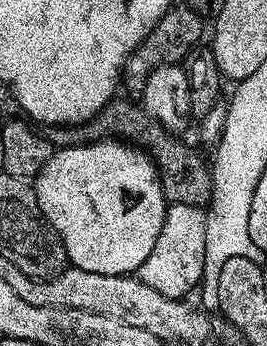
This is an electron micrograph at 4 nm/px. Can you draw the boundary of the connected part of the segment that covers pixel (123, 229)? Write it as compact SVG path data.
M111 139L98 140L96 144L84 144L78 148L58 148L54 151L53 157L45 163L40 174L32 181L32 186L37 195L39 210L43 210L45 215L45 221L63 242L68 263L79 270L91 270L91 274L115 274L116 276L128 276L136 273L143 266L143 262L147 262L147 254L151 254L151 249L159 238L159 230L163 230L167 201L161 189L161 180L157 176L157 168L148 152L143 152L131 144Z

